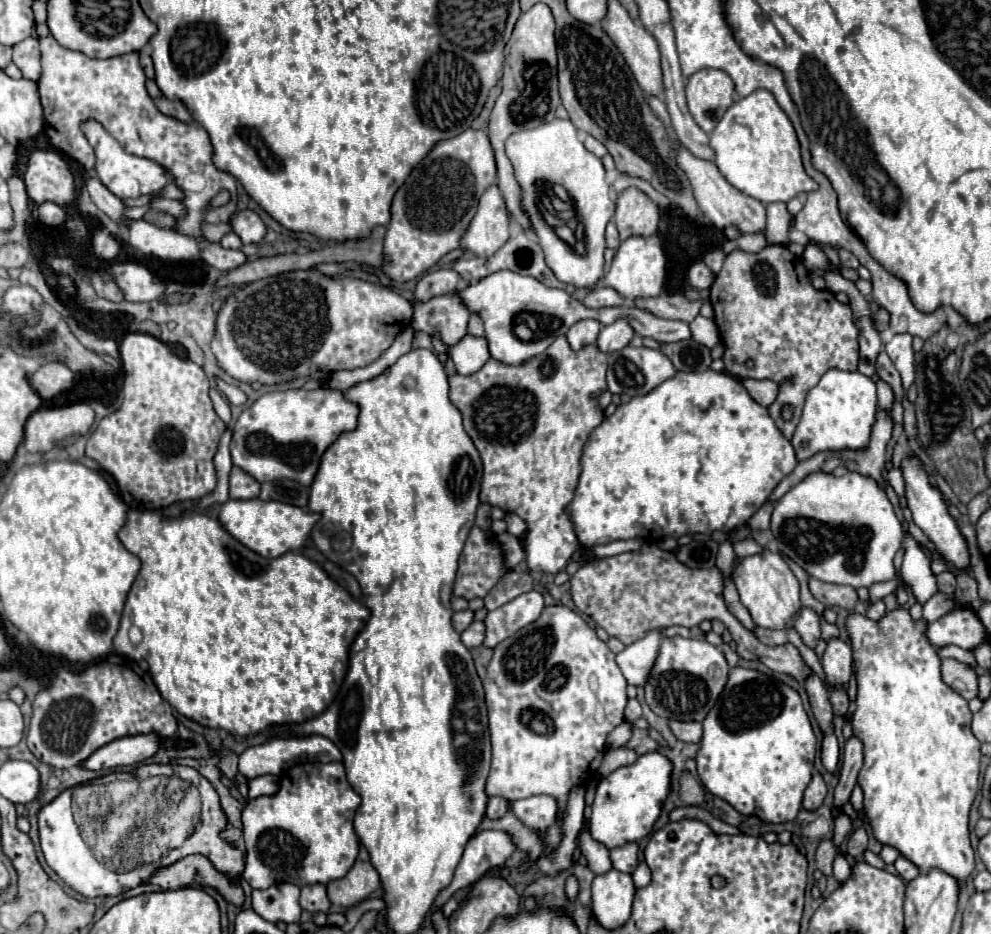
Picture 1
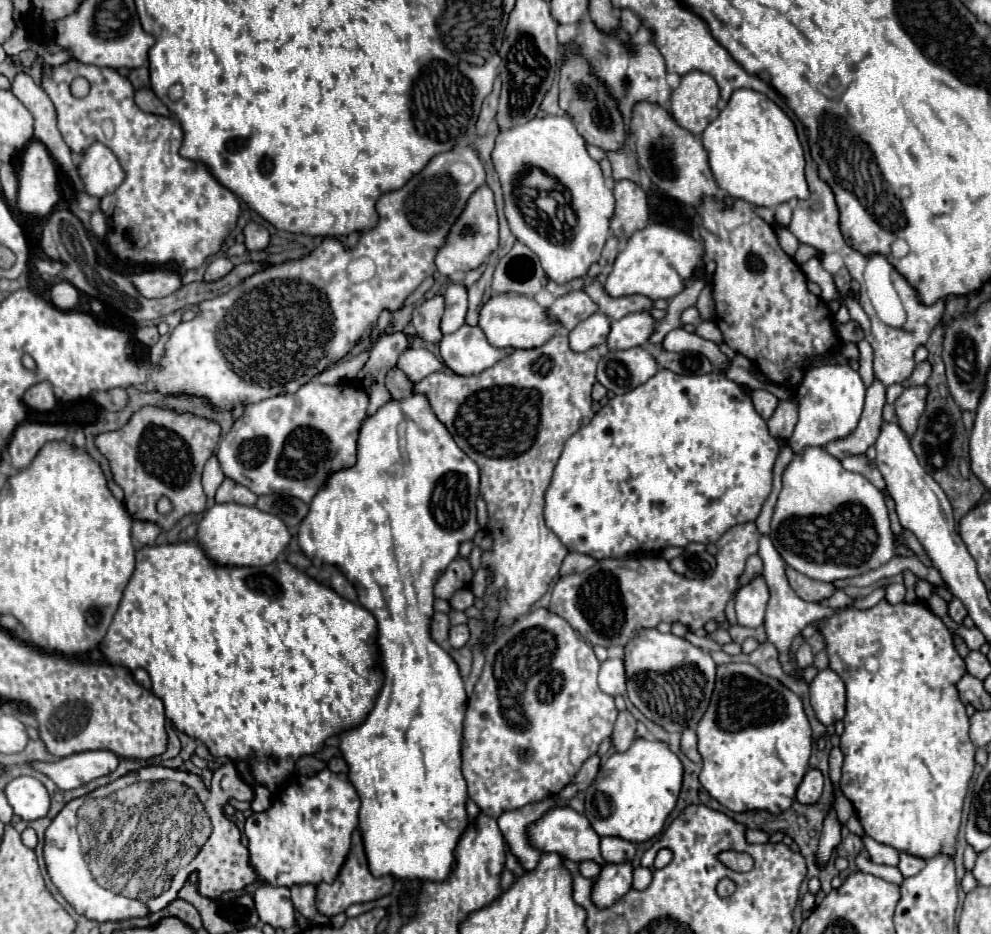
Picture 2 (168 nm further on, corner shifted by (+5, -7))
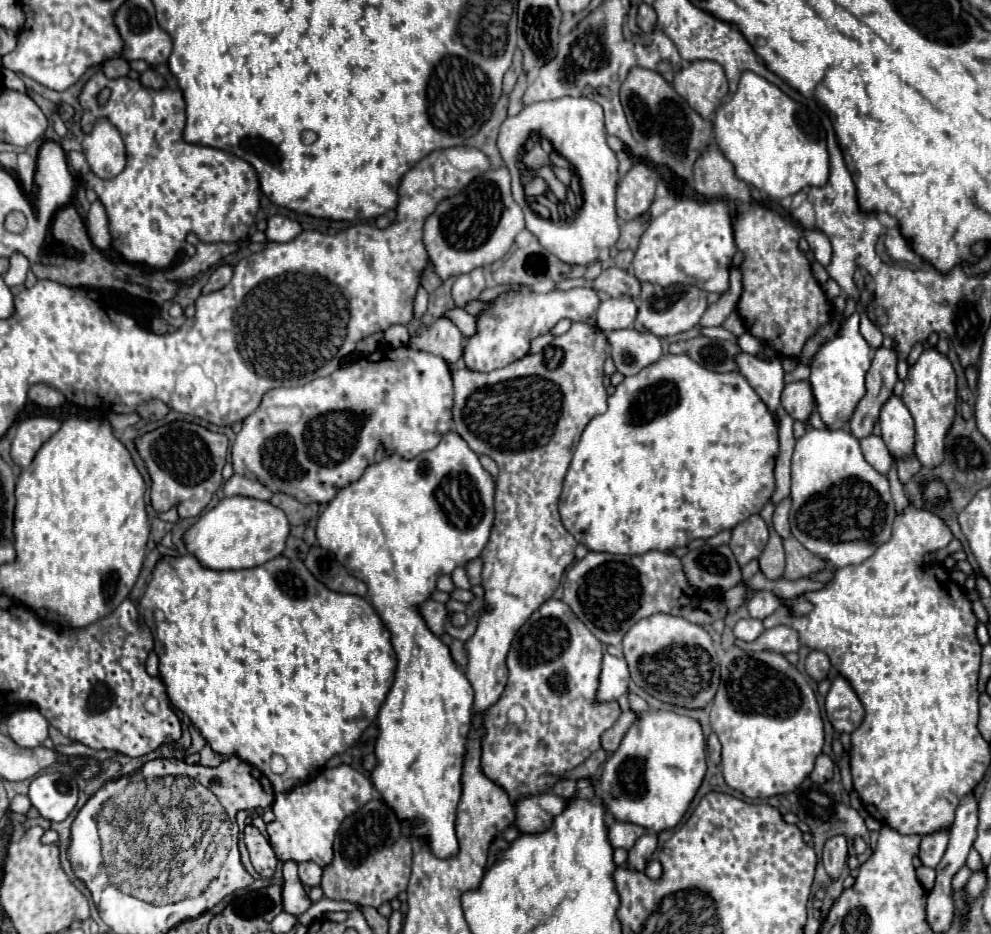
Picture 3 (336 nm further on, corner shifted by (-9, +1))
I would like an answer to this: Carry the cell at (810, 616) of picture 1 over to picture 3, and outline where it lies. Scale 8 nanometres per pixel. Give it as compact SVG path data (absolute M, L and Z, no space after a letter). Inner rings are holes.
M810 651L808 657L806 657L806 673L808 673L816 683L820 683L822 679L826 679L828 671L830 671L830 661L828 661L826 653Z

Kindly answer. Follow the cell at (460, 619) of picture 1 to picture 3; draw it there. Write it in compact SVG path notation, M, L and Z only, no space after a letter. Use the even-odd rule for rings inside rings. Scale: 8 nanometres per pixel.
M424 601L418 605L418 613L422 615L426 627L434 633L434 635L442 635L444 631L444 621L446 621L446 607L444 603L438 603L438 601Z

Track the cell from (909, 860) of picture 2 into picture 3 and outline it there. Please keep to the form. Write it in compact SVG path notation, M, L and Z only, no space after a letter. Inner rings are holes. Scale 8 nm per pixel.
M940 829L936 833L924 835L922 845L920 845L920 861L926 867L936 867L946 851L948 845L948 829Z

